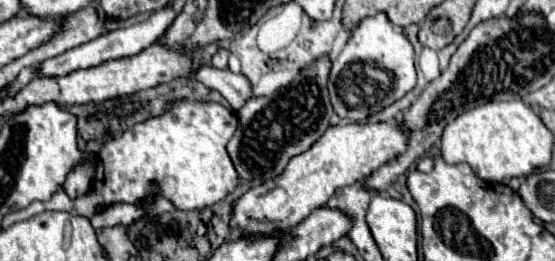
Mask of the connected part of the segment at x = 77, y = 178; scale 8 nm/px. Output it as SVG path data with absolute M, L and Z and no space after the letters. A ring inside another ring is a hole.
M81 163L67 175L63 191L71 199L75 199L77 195L85 195L91 189L91 179L93 179L93 163Z

